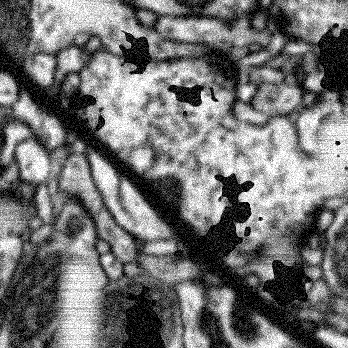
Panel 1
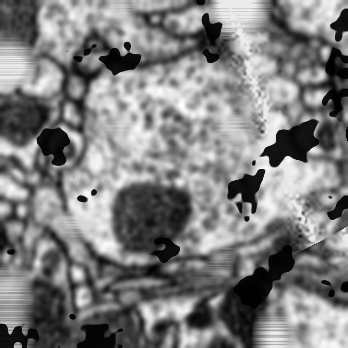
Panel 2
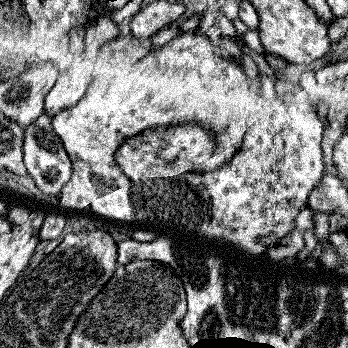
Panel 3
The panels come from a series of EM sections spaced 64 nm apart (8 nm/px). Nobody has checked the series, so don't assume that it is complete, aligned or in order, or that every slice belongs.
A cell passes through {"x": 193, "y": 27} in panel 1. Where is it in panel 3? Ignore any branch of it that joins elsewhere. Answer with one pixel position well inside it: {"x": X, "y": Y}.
{"x": 148, "y": 21}

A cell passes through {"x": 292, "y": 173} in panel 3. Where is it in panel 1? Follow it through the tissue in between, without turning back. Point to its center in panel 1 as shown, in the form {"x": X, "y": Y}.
{"x": 210, "y": 188}

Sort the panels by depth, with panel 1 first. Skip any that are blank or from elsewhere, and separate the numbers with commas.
1, 2, 3

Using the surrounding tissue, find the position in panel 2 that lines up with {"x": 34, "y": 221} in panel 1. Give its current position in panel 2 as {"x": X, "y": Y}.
{"x": 12, "y": 244}

